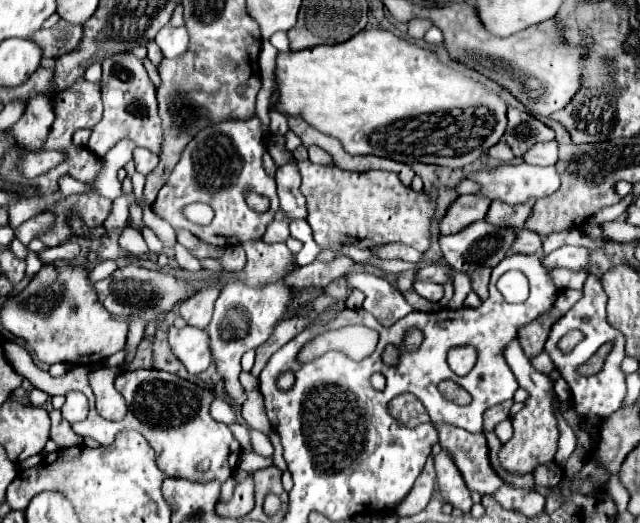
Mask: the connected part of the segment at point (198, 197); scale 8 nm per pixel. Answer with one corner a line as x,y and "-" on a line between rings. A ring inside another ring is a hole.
253,114
253,118
247,118
247,120
225,120
225,122
219,122
219,124
213,124
213,126
207,126
205,130
199,130
197,136
185,146
185,150
181,152
181,158
177,162
177,166
173,168
169,180
165,182
165,186
159,190
157,194
157,200
155,204
151,206
153,212
167,220
173,228
185,228
189,232
193,232
199,240
205,240
205,242
213,242
217,244
217,240
213,240
215,236
221,236
225,240
219,240
227,246
237,246
245,240
253,240
253,238
261,238
265,234
265,228
267,224
273,220
273,214
277,212
279,208
279,200
277,200
277,186
275,186
275,178
267,174
267,170
263,168
263,154
265,154
265,132
263,132
263,122
-
245,190
253,190
257,194
263,194
271,200
271,206
267,212
259,214
255,210
251,210
247,204
245,204
245,198
243,198
243,192
-
191,202
205,202
209,204
213,210
215,210
215,218
209,226
197,226
197,224
191,224
187,222
187,218
181,214
181,208
185,204
191,204

